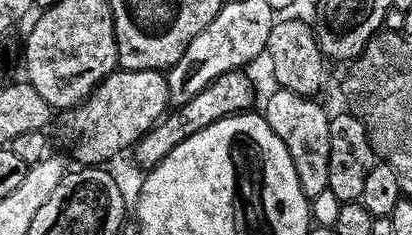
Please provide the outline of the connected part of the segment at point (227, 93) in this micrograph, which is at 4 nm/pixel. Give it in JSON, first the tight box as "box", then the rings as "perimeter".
{"box":[130,71,253,171],"perimeter":[[[237,71],[214,79],[214,83],[202,87],[202,91],[194,95],[194,99],[175,106],[165,113],[147,133],[143,133],[140,140],[130,149],[130,154],[132,153],[133,159],[141,165],[141,170],[147,171],[162,163],[162,159],[166,159],[166,155],[170,155],[170,151],[174,151],[178,143],[186,143],[190,135],[198,135],[198,131],[210,127],[210,123],[218,123],[218,119],[233,117],[235,113],[249,112],[253,108],[252,81],[246,74],[247,72]]]}

